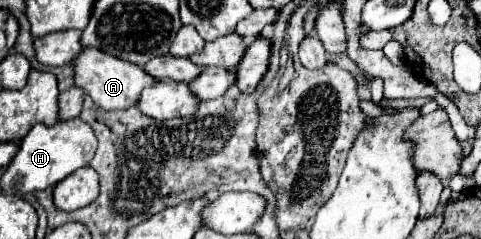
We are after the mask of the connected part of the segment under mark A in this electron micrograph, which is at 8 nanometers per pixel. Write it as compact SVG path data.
M84 48L76 60L74 60L74 68L76 68L76 78L74 84L84 88L86 94L90 94L90 98L94 100L96 106L100 106L102 110L126 110L138 104L140 94L144 88L158 84L156 78L152 78L148 72L144 72L144 68L132 64L132 62L124 62L120 58L112 58L110 54L104 54L100 50L92 50L92 48Z

